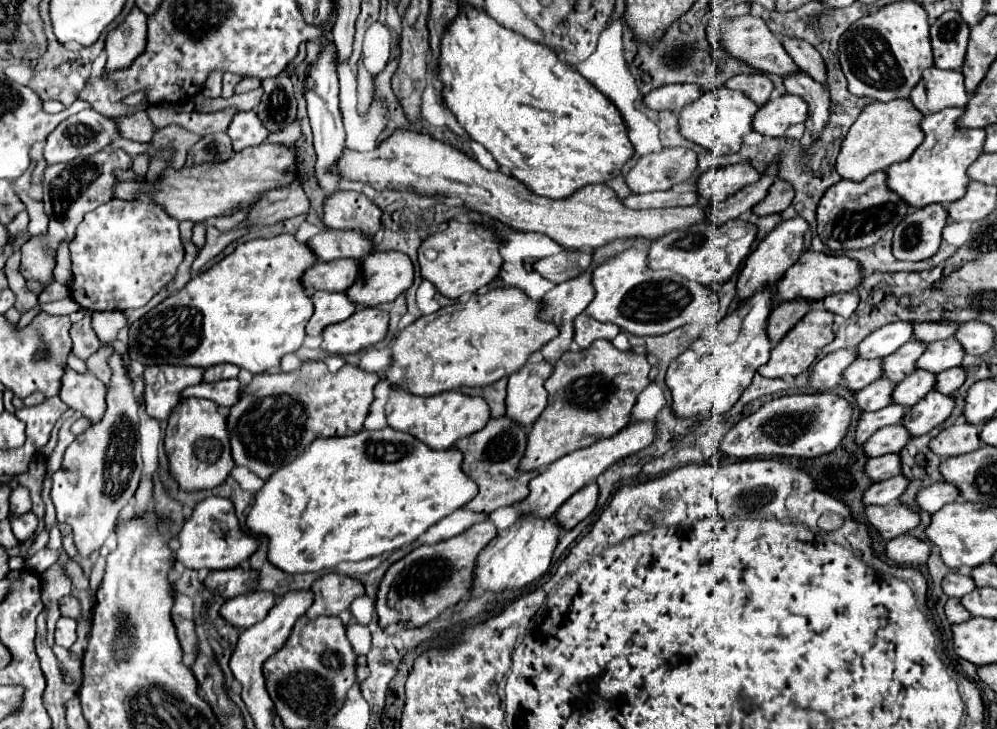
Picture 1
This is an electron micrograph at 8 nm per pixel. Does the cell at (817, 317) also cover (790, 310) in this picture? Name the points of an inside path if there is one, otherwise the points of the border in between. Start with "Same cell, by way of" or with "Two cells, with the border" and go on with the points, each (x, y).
Two cells, with the border (774, 344), (780, 343), (783, 340), (783, 337), (785, 337), (785, 335), (787, 335), (787, 333), (810, 311), (810, 308), (812, 307), (813, 303)

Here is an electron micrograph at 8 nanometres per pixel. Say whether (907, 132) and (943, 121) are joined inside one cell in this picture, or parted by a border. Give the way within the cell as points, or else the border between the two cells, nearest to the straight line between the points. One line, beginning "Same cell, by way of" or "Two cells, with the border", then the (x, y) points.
Two cells, with the border (886, 172), (891, 165), (902, 163), (909, 159), (913, 151), (921, 145), (924, 133), (920, 122), (924, 119), (924, 116)

